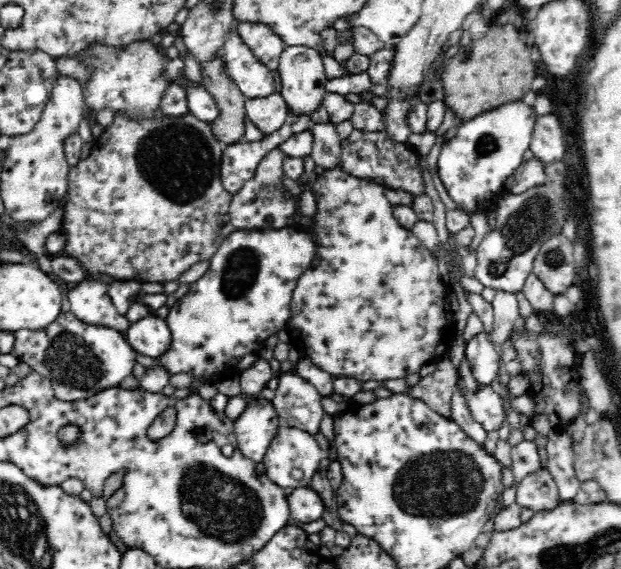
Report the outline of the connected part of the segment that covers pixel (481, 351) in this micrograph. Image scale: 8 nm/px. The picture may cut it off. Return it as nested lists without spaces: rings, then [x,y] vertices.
[[[485,333],[476,336],[465,348],[470,375],[478,386],[492,385],[498,381],[501,370],[499,350],[494,348]]]

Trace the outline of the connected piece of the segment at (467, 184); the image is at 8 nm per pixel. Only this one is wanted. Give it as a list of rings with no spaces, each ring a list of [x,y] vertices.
[[[514,102],[514,104],[504,104],[504,106],[479,114],[464,121],[457,128],[456,135],[442,145],[438,159],[439,178],[455,203],[469,209],[471,214],[495,209],[495,202],[500,200],[506,192],[504,181],[519,167],[525,150],[529,149],[534,118],[534,112],[530,106],[522,102]]]

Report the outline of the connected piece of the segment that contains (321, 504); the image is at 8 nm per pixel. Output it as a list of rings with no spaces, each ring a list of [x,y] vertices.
[[[310,486],[287,490],[286,501],[289,516],[298,520],[300,524],[323,518],[327,509],[322,495]]]

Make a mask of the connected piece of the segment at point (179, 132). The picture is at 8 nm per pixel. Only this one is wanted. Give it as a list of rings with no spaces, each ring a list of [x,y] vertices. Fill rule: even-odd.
[[[118,108],[114,114],[114,120],[106,127],[100,136],[94,140],[91,153],[77,166],[72,168],[69,174],[69,191],[62,202],[62,222],[56,232],[64,237],[62,256],[74,258],[88,274],[93,278],[97,274],[109,274],[117,280],[135,280],[141,283],[158,282],[166,283],[177,280],[181,274],[191,270],[194,264],[208,261],[218,251],[222,241],[235,232],[230,223],[229,207],[233,195],[224,189],[221,181],[221,160],[224,152],[224,144],[214,134],[210,121],[200,120],[190,112],[184,112],[180,116],[164,114],[156,118],[149,113],[134,113],[130,109]]]

